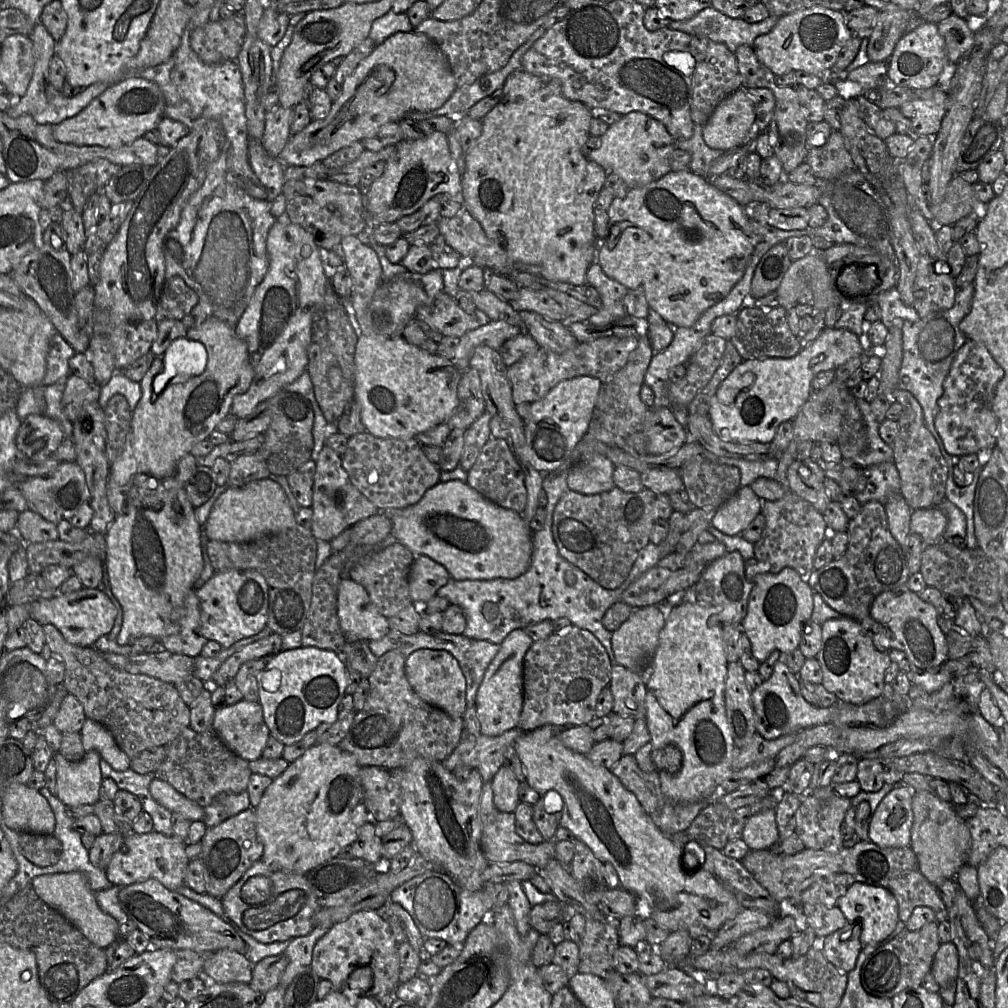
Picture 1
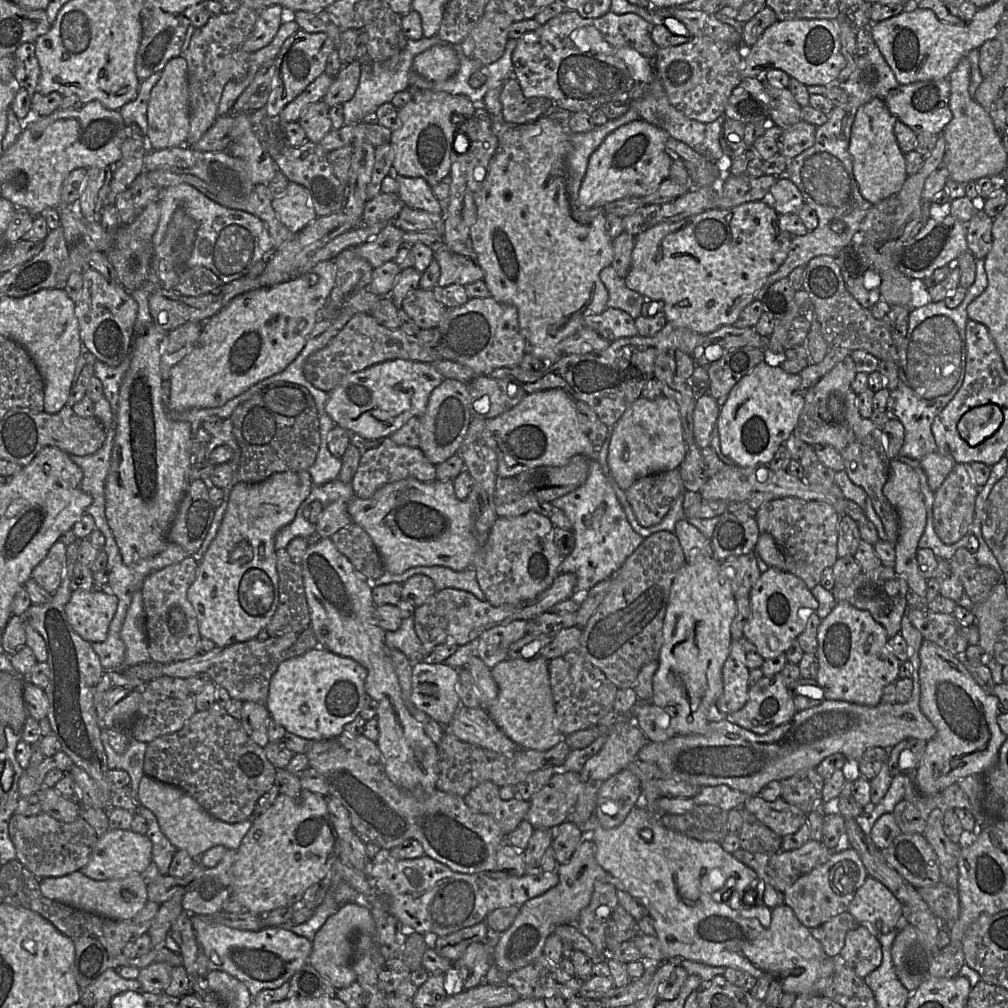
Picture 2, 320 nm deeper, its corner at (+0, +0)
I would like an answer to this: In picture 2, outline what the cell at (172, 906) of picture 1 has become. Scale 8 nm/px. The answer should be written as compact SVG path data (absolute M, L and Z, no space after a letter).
M191 915L199 949L208 960L210 971L224 971L242 981L255 997L264 989L276 989L290 980L305 964L308 964L312 942L294 934L290 926L264 927L258 931L230 928L215 922L205 922L199 915Z

